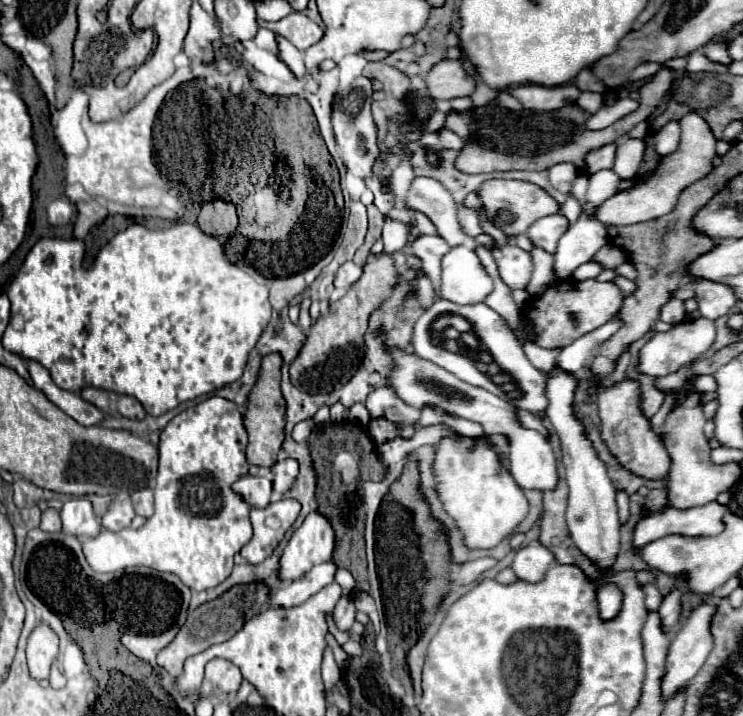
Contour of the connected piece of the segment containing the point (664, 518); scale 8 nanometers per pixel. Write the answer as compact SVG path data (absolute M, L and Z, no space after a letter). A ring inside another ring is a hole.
M709 502L689 510L665 508L655 512L653 516L645 516L639 520L633 538L633 552L639 554L647 542L659 540L669 534L681 536L715 536L723 530L723 514L727 512L725 506L717 502Z

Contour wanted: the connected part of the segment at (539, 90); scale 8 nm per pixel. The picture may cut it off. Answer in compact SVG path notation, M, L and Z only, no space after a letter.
M527 84L527 86L517 86L511 92L523 104L523 108L529 110L557 110L565 104L573 104L581 94L579 88L573 84L557 86L557 88Z

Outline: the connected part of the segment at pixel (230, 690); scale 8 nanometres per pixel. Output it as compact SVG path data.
M217 658L205 666L205 680L225 694L235 694L243 682L243 676L235 664Z

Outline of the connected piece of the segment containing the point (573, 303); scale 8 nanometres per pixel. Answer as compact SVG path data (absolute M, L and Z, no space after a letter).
M563 280L551 284L539 298L531 298L525 306L523 314L525 320L533 326L537 334L535 344L541 348L563 348L569 346L573 340L593 332L595 328L609 322L623 302L623 292L611 282L597 282L597 280Z

